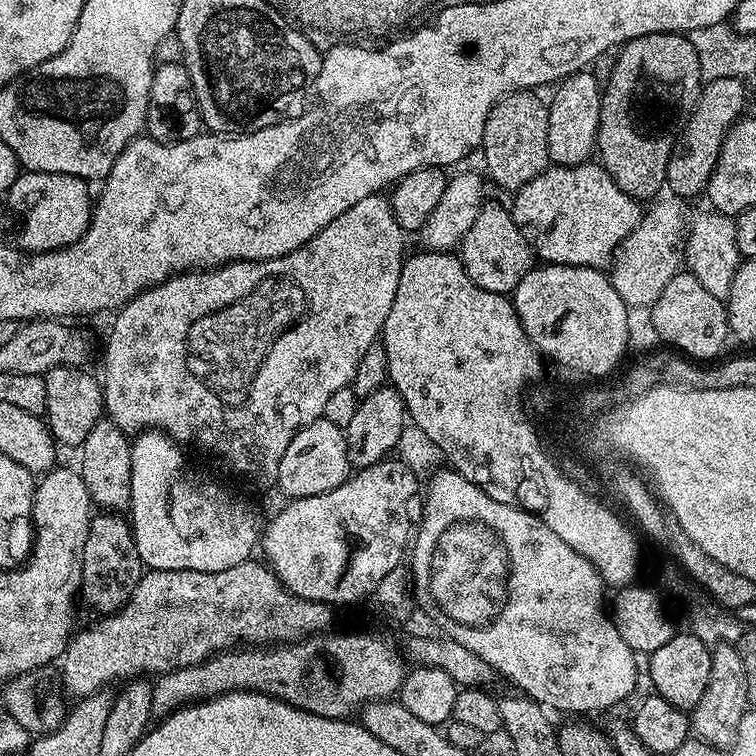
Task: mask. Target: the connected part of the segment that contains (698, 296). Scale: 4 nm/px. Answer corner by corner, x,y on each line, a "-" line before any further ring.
681,270
676,276
670,278
670,282
666,283
666,288
658,295
656,301
651,304
650,313
652,313
652,328
665,340
668,344
673,344
677,353
683,354
685,357
691,358
696,362
712,362
717,359
715,357
724,348
724,343
730,340
728,330
728,310
725,301
714,298
714,294
710,294
710,290
706,290
706,286
702,286
702,282
698,282
698,278
694,278
691,272

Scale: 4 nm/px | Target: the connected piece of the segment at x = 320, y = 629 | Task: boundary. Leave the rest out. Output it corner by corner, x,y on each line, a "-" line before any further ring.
249,558
243,560
238,566
230,566
230,570
218,570
217,572
199,572
198,570
148,570
141,575
138,586
134,586
134,590
130,594
128,601
121,606
117,612
113,612
110,616
97,619
97,624
90,628
84,628
76,635
73,635
68,641
68,647
65,648
62,657
62,663
59,665
60,672
64,675
64,684
62,688
69,697
83,698
93,696
95,692
107,689
107,684
112,684
115,680
119,682
127,681
129,678
135,677
137,674
148,674
144,672
152,672
151,674
159,674
161,672
169,672
170,670
178,670
182,666
194,666
203,660
209,660
211,656
215,656
218,652
226,652
235,650
241,646
279,646
281,644
296,644
300,640
306,640
310,636
324,634
333,627
332,612
333,609
322,602
314,602
306,598
298,598
293,592
281,584
276,575
271,572
267,563
261,562
259,559

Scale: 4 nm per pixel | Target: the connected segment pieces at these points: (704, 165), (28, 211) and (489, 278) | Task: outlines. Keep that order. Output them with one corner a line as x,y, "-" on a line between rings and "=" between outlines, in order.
718,78
709,80
703,85
700,100
688,117
686,127
679,133
675,141
672,157
666,166
666,188
673,197
689,198
705,191
708,180
712,176
714,166
720,157
720,147
724,135
732,129
732,125
745,115
744,103
748,100
748,92
744,89
745,81
734,78
=
21,171
20,177
6,194
6,200
24,219
24,229
20,232
19,247
31,254
34,252
53,252
70,246
86,234
88,224
92,221
94,207
93,193
88,193
89,181
81,176
71,176
61,172
=
485,203
474,226
464,235
458,245
460,261
468,271
468,277
482,290
511,294
518,282
534,266
534,249
528,239
520,233
520,228
512,220
511,211
500,204

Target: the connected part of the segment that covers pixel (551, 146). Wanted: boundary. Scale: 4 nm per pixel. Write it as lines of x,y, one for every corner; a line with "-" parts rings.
591,71
575,72
573,76
559,81
555,85
552,100
547,101
548,106
548,158
553,165
565,164
574,166
585,163
588,155
596,152
596,135
600,125
600,97
602,95
601,85
596,85
596,80
591,76

